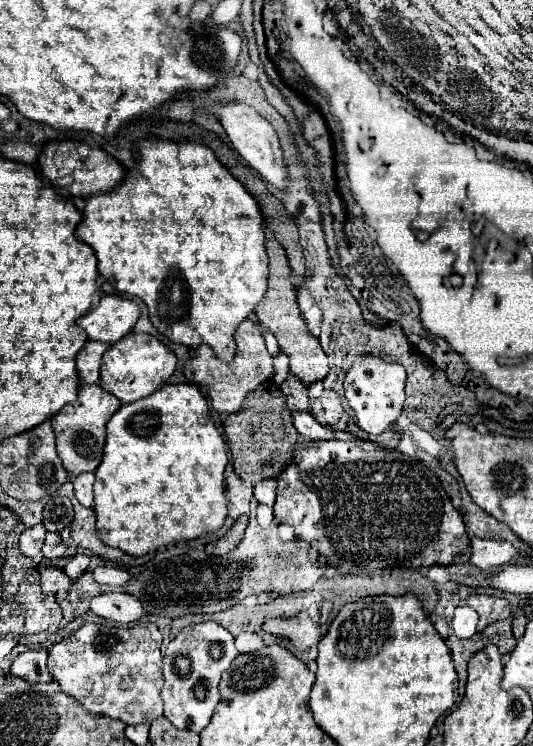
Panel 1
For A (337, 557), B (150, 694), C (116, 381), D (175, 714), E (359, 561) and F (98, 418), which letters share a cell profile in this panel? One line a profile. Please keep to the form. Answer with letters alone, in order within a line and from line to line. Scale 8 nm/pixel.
A E
B
C
D
F

